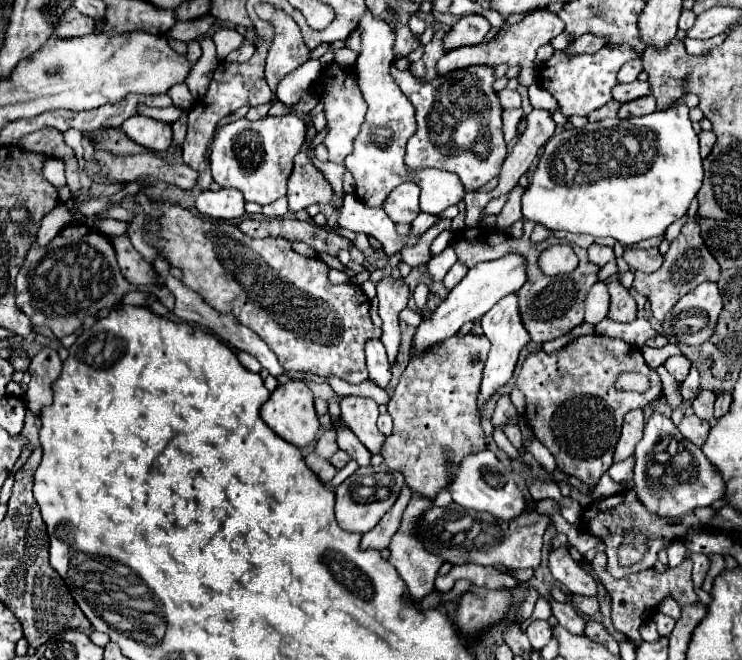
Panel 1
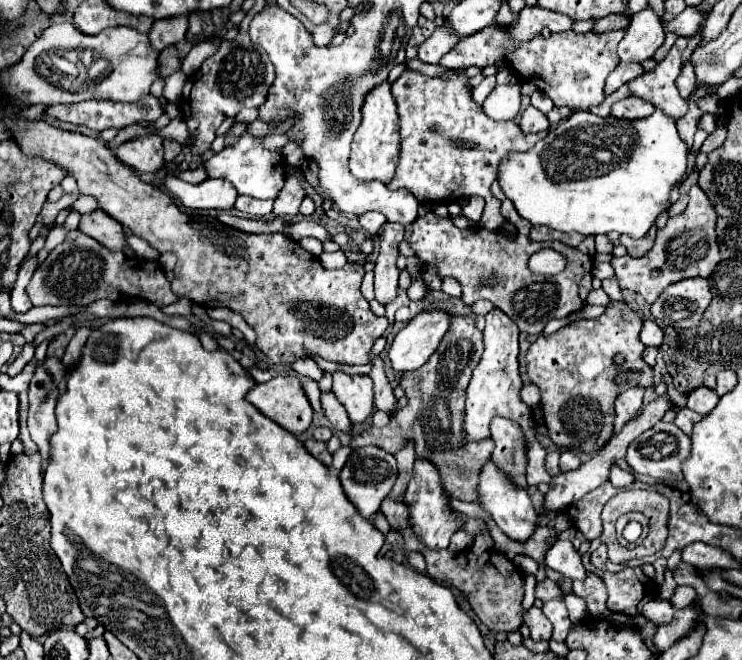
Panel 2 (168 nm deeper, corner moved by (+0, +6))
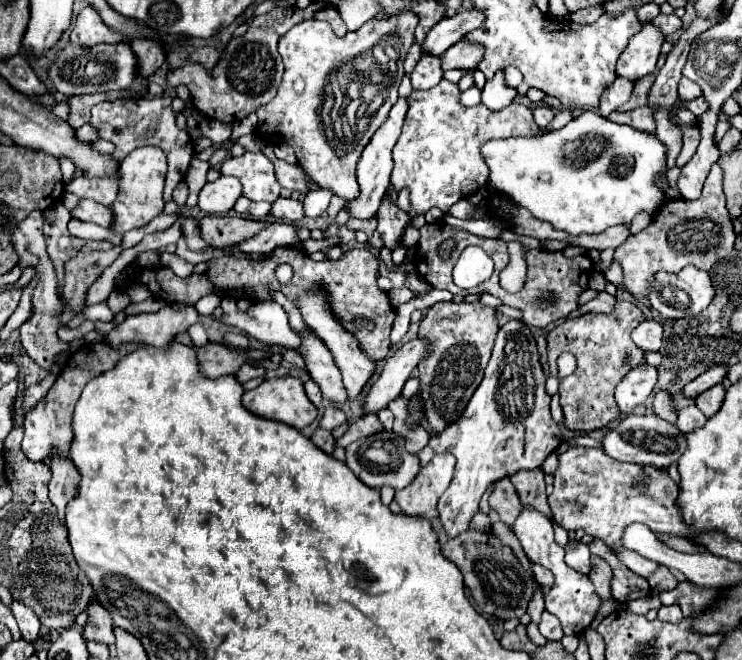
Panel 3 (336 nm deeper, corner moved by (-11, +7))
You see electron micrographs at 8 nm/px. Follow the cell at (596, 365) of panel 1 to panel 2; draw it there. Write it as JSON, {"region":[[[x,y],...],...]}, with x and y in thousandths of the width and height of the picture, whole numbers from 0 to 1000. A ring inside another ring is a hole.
{"region":[[[822,459],[817,465],[814,477],[809,477],[806,483],[774,486],[739,511],[728,508],[714,523],[712,538],[709,538],[709,568],[712,568],[714,580],[720,580],[728,589],[728,620],[733,626],[733,644],[739,647],[741,665],[749,674],[763,677],[763,680],[771,680],[774,674],[779,674],[779,680],[784,686],[803,686],[822,668],[822,662],[827,659],[827,632],[830,632],[827,629],[827,608],[846,586],[846,583],[833,586],[827,580],[827,571],[838,559],[846,559],[844,553],[852,553],[852,559],[860,559],[865,565],[860,571],[863,580],[857,580],[860,586],[865,586],[865,589],[879,586],[881,562],[865,544],[868,520],[860,511],[863,498],[865,498],[865,483],[844,459]],[[830,535],[844,535],[844,550],[838,556],[833,556],[827,550]]]}

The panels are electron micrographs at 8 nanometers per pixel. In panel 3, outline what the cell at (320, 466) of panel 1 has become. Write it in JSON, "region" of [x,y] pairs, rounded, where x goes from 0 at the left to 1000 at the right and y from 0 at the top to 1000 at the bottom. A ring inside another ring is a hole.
{"region":[[[427,648],[425,658],[419,661],[419,667],[422,667],[435,685],[441,685],[441,688],[446,688],[449,679],[451,679],[451,664],[449,664],[449,658],[441,655],[441,652],[435,652],[435,648]]]}

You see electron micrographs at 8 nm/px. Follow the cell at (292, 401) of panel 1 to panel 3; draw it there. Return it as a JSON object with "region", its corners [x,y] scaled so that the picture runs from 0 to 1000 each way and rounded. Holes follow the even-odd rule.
{"region":[[[403,573],[354,576],[346,588],[327,597],[327,615],[338,627],[381,639],[392,648],[411,648],[427,630],[427,618],[414,603]]]}

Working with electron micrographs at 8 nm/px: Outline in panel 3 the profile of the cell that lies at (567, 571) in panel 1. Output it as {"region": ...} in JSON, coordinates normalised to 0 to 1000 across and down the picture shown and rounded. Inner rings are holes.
{"region":[[[767,818],[761,827],[761,852],[772,864],[783,870],[794,870],[796,852],[794,852],[794,827],[780,818]]]}

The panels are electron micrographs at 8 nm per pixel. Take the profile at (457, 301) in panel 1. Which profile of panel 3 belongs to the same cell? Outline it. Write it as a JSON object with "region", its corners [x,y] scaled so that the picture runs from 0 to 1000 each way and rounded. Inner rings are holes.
{"region":[[[567,512],[554,515],[551,521],[543,521],[532,530],[530,539],[522,542],[511,576],[505,576],[495,594],[489,624],[492,627],[508,627],[511,621],[522,618],[527,606],[540,600],[543,582],[554,570],[554,564],[562,558],[562,552],[575,539],[575,518]]]}

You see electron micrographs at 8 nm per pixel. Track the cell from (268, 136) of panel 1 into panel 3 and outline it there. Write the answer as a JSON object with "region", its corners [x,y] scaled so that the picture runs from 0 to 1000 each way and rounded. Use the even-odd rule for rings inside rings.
{"region":[[[330,230],[322,239],[303,242],[298,264],[322,270],[322,276],[327,279],[327,297],[336,303],[357,303],[368,309],[376,300],[379,282],[371,273],[368,245],[352,230]]]}

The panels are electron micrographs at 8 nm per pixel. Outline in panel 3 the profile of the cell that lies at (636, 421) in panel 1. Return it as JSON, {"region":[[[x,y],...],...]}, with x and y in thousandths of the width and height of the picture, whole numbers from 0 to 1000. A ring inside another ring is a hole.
{"region":[[[867,548],[861,558],[845,564],[845,570],[829,588],[829,606],[837,624],[848,627],[856,615],[869,609],[885,582],[885,561]]]}

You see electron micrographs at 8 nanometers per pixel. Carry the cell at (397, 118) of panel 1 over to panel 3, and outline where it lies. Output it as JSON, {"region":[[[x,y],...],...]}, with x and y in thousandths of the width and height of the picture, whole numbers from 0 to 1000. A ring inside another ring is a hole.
{"region":[[[538,148],[532,155],[532,161],[527,164],[524,170],[524,179],[519,182],[519,188],[503,203],[500,215],[492,221],[487,239],[484,239],[484,248],[481,248],[481,276],[484,276],[484,297],[478,303],[473,303],[468,309],[468,321],[473,330],[481,330],[481,333],[497,333],[508,324],[508,315],[516,303],[516,294],[522,288],[522,282],[527,279],[524,270],[527,270],[527,258],[530,258],[530,239],[527,239],[527,227],[538,209],[538,200],[540,200],[540,191],[543,191],[543,182],[546,182],[546,173],[549,173],[549,152],[546,148]]]}

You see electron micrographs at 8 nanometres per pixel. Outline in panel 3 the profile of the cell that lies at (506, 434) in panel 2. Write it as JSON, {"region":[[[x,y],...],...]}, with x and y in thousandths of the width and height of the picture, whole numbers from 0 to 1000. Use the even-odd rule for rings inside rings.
{"region":[[[699,712],[686,727],[691,730],[705,764],[716,764],[716,770],[732,776],[740,788],[745,788],[743,770],[737,764],[737,748],[735,748],[732,712]]]}

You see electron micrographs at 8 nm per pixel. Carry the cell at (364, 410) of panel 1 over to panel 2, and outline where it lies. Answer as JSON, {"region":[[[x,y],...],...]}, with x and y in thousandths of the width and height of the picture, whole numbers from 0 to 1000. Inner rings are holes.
{"region":[[[453,565],[447,595],[466,617],[474,641],[491,641],[501,629],[504,589],[496,568],[472,571],[464,565]]]}

